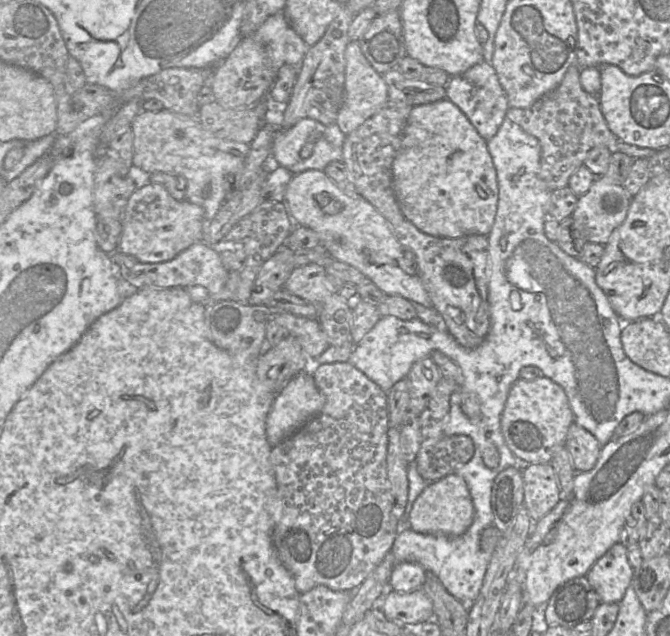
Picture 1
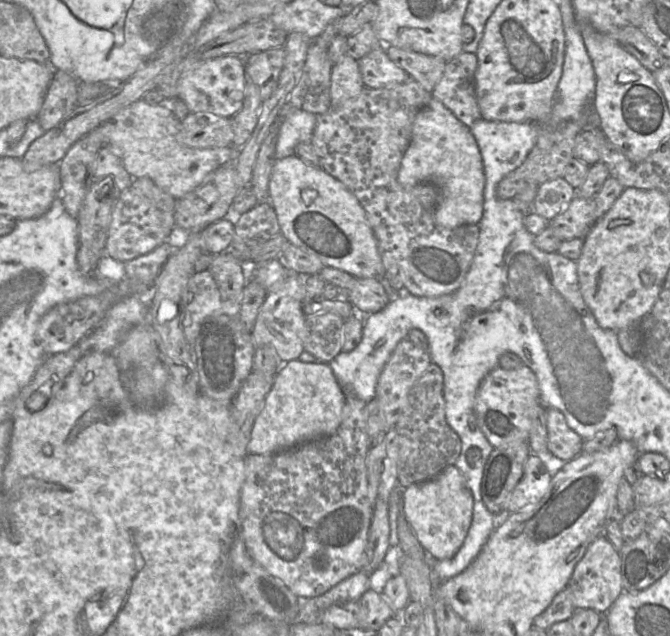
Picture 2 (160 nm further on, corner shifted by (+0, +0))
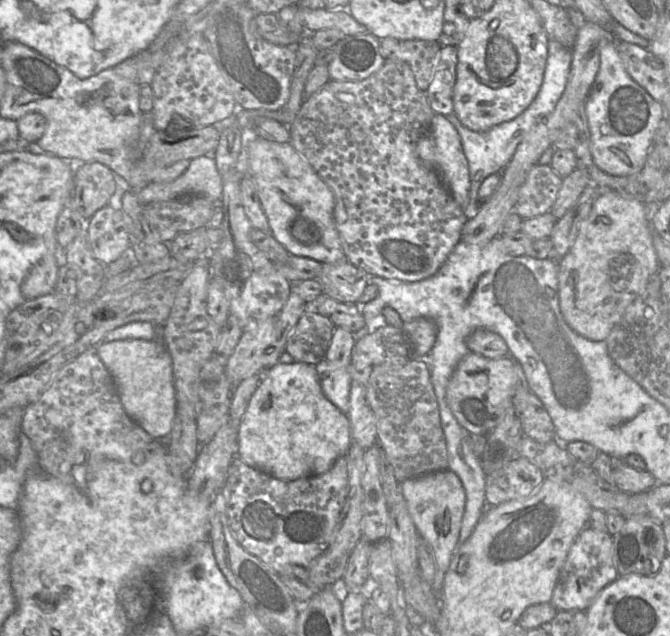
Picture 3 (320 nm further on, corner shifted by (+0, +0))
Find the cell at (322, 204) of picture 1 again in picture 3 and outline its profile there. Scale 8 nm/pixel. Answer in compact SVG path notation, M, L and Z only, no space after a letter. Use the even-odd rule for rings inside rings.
M259 137L250 139L245 146L244 167L254 178L270 232L291 255L312 258L320 263L347 261L334 219L334 194L309 162L290 143L271 142Z

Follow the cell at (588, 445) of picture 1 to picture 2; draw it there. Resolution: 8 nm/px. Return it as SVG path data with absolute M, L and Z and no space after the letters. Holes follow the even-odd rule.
M545 407L548 450L563 461L571 461L582 453L584 440L572 430L564 415L556 408Z

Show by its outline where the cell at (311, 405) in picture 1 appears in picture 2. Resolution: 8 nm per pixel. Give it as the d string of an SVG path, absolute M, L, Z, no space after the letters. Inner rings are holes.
M298 359L283 362L265 398L264 407L254 421L247 452L249 454L274 453L329 437L335 434L341 424L344 404L345 395L328 363L304 362Z

